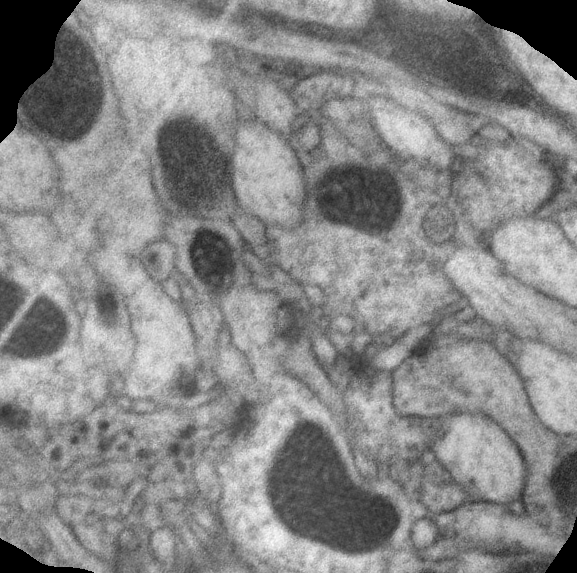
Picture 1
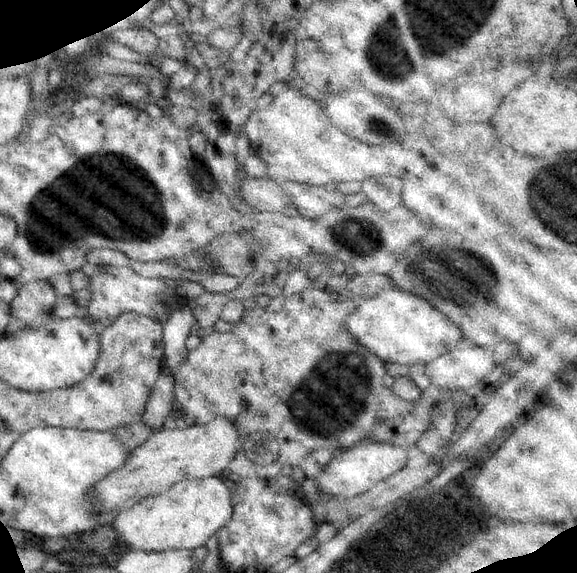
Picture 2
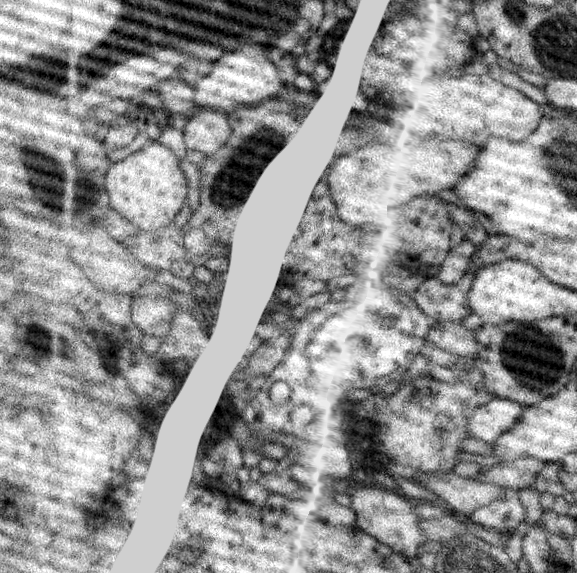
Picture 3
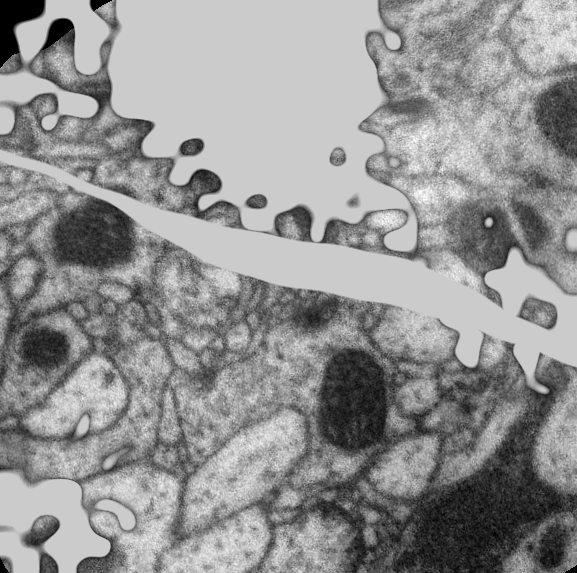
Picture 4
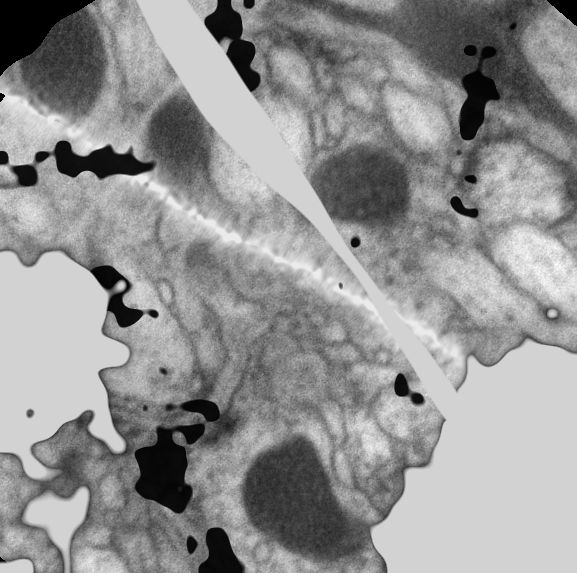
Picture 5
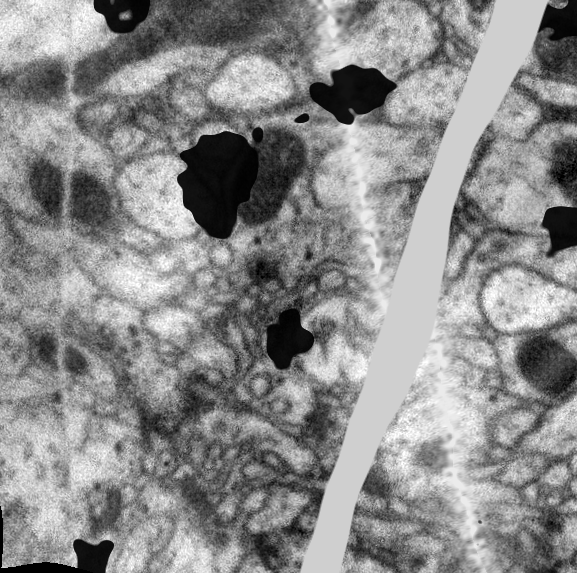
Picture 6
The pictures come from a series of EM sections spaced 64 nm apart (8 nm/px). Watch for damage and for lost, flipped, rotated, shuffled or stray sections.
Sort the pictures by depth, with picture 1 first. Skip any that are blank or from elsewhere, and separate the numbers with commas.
1, 2, 5, 4, 6, 3

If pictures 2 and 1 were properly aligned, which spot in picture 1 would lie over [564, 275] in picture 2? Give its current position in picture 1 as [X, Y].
[130, 61]

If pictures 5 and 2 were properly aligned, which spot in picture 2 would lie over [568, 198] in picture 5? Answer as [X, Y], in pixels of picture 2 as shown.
[235, 571]

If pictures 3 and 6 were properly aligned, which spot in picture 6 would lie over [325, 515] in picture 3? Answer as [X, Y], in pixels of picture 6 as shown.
[298, 521]

